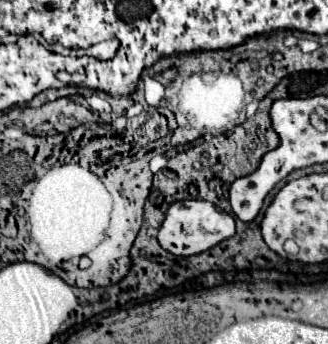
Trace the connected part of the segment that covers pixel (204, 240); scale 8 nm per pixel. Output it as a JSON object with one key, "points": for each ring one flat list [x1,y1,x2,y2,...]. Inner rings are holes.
{"points":[[188,199,173,203,167,213,165,213,165,221,159,229,159,245,163,249,167,249,173,255,195,255,201,251,211,249,213,245,229,239,235,235,235,227,233,227,233,217,227,211,221,211,217,205,213,205,211,201,201,201,201,199]]}

